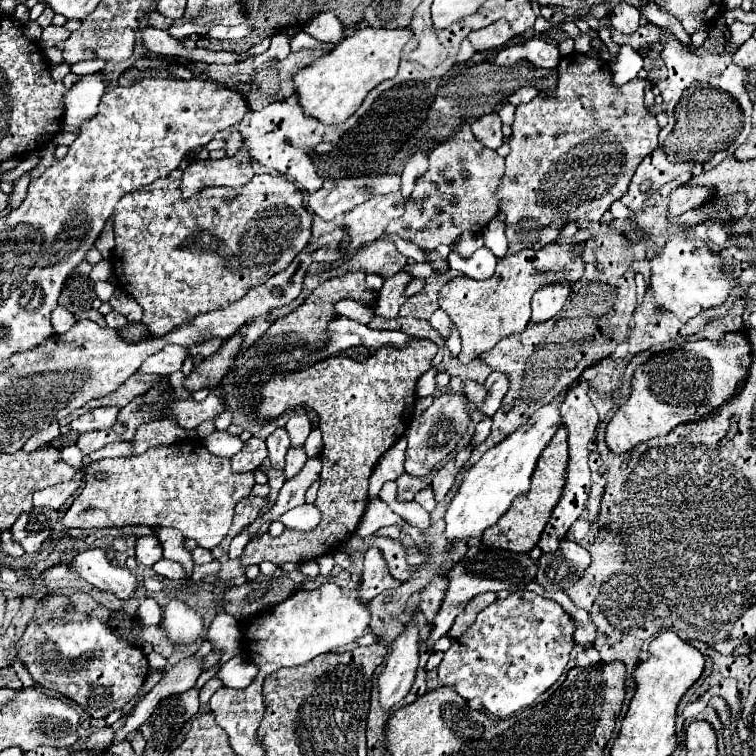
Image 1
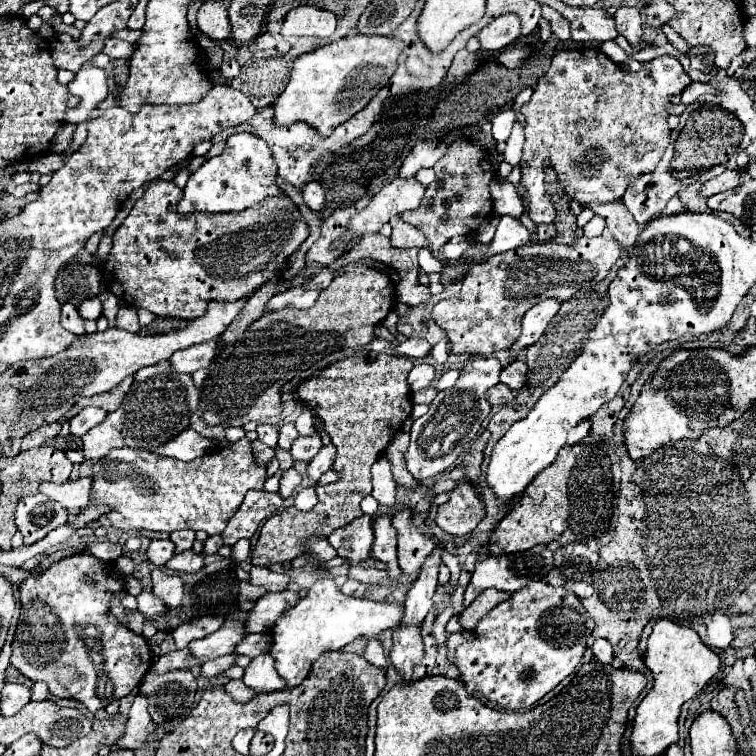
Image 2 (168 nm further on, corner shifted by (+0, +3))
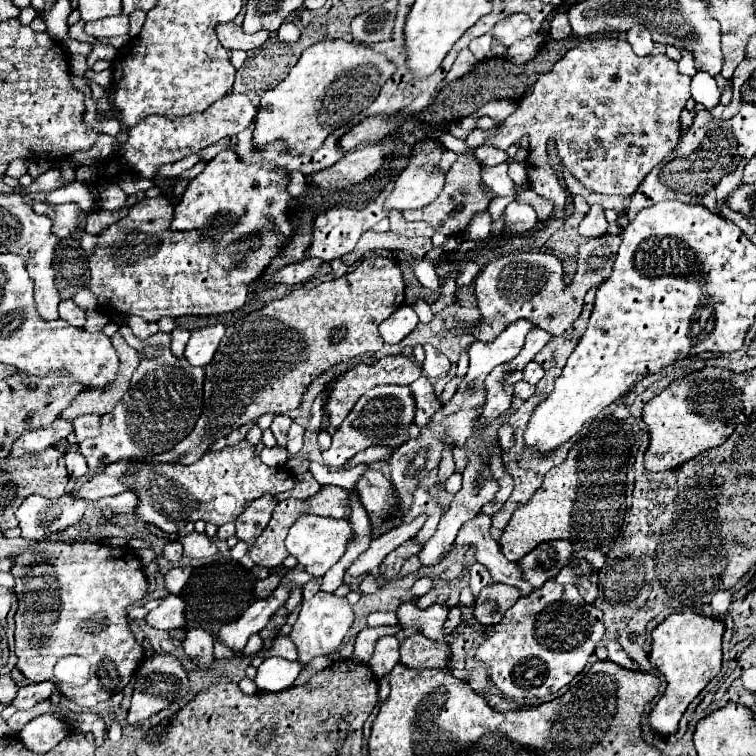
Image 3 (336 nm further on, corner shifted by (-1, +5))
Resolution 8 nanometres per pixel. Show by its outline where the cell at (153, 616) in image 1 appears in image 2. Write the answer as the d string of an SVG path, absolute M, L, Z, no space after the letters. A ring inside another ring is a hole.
M159 568L151 572L153 578L153 594L157 598L161 598L169 608L177 608L181 604L181 596L183 596L183 582L179 576L171 576L161 572Z

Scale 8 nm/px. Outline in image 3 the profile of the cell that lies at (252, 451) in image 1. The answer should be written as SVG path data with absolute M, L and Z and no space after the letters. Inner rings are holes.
M278 414L278 416L274 418L272 426L270 426L270 430L274 432L276 442L278 442L280 446L286 446L286 438L288 438L288 428L290 428L290 424L292 424L292 418L290 418L288 414Z

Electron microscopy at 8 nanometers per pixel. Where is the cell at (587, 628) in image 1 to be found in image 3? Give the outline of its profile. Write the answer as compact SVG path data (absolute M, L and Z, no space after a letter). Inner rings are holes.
M610 642L610 644L606 646L606 650L608 650L608 660L620 664L622 668L632 668L632 666L634 666L634 660L622 650L622 646L620 646L618 642Z

